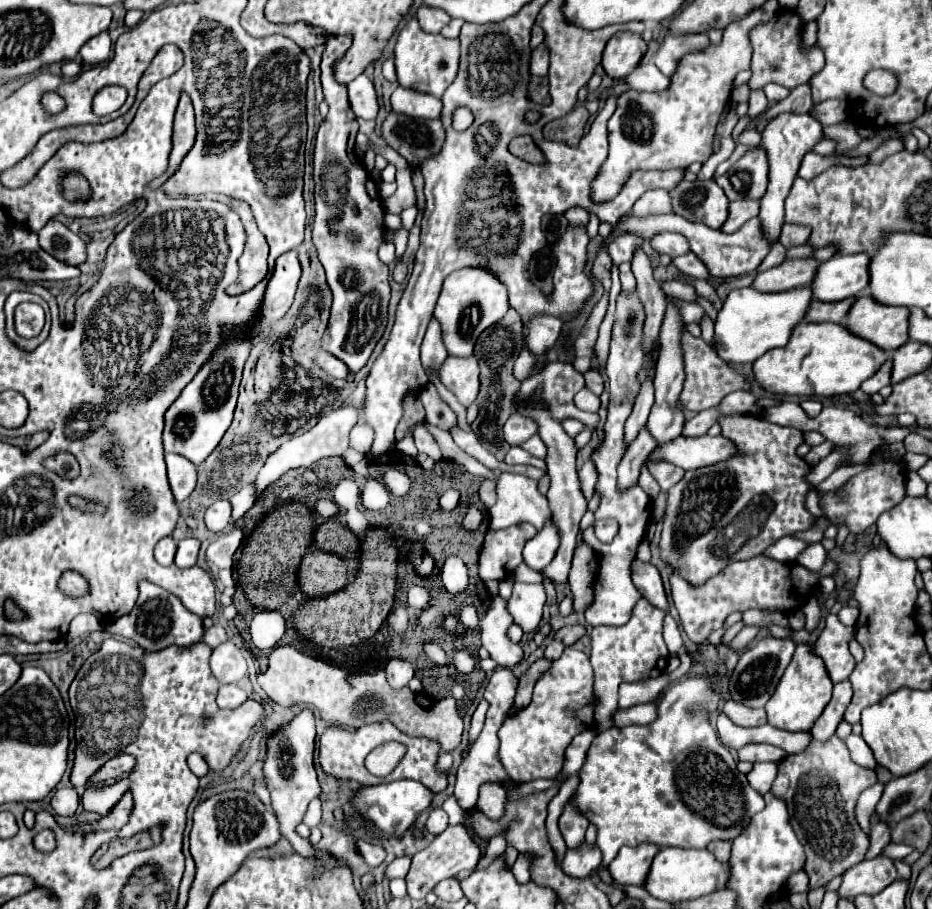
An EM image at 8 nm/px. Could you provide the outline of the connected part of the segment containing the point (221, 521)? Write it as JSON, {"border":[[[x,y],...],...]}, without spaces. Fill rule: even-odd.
{"border":[[[229,499],[215,501],[205,513],[205,523],[215,533],[225,531],[227,525],[231,523],[231,503],[229,503]]]}

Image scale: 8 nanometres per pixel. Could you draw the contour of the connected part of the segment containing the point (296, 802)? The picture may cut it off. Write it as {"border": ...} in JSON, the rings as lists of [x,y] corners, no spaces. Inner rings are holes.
{"border":[[[303,709],[299,717],[295,717],[291,723],[287,723],[275,737],[269,739],[267,745],[267,759],[265,759],[265,785],[271,793],[273,799],[273,809],[277,813],[281,833],[291,841],[293,849],[301,857],[307,859],[318,859],[323,863],[327,871],[333,871],[337,867],[349,867],[345,861],[333,857],[329,851],[315,849],[307,839],[301,839],[295,833],[295,827],[301,823],[307,805],[313,797],[319,797],[321,787],[315,775],[315,765],[313,765],[313,755],[315,755],[315,725],[313,725],[313,713],[309,709]]]}

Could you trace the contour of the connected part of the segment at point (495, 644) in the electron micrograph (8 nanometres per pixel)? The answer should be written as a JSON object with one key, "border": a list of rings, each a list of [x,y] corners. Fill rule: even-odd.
{"border":[[[495,597],[481,625],[481,643],[489,651],[489,655],[501,667],[513,667],[521,661],[523,651],[519,645],[511,643],[507,637],[507,629],[511,627],[511,615],[507,615],[505,601]]]}

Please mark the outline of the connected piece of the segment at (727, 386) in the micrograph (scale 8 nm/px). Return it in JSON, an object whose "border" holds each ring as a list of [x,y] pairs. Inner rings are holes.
{"border":[[[683,333],[683,353],[685,353],[685,387],[681,393],[681,403],[689,409],[689,411],[705,411],[705,409],[713,409],[717,407],[725,395],[733,393],[733,391],[749,391],[751,385],[747,381],[745,375],[741,375],[733,365],[725,363],[719,359],[719,355],[713,351],[713,347],[709,347],[703,339],[693,337],[691,333]]]}

